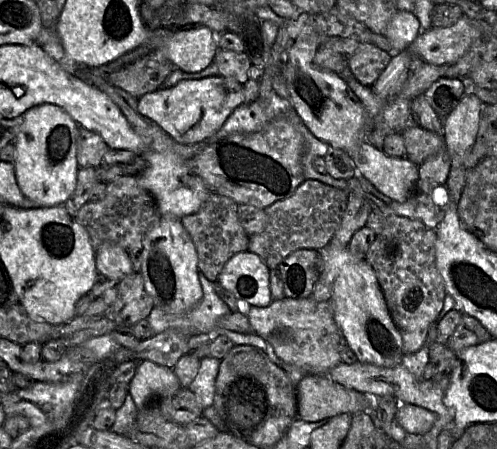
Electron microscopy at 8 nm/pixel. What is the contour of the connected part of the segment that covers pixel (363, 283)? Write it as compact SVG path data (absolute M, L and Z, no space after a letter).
M329 244L318 251L322 260L321 278L331 286L334 319L344 342L361 363L386 368L400 365L405 354L401 335L393 322L372 266L366 259L355 257L347 248L332 247Z

